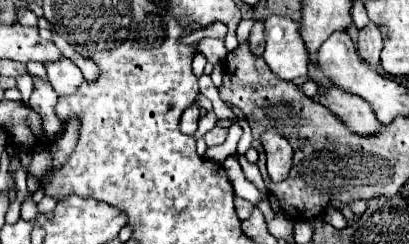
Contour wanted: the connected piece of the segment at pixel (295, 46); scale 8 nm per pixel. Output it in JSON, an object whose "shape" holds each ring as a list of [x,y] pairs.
{"shape":[[[269,16],[265,24],[265,52],[263,58],[275,76],[281,80],[295,80],[307,76],[309,56],[307,48],[291,20],[285,16]]]}

